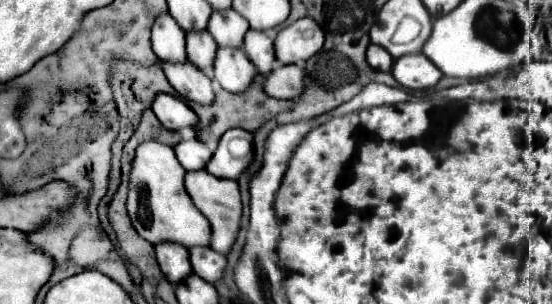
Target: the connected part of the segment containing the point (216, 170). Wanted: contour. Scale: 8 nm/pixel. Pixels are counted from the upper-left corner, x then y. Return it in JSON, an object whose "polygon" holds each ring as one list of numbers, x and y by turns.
{"polygon":[[241,128,227,130,221,140,219,148,213,154,211,162,207,164,207,172,217,178,237,180,243,170,253,162,253,134]]}

